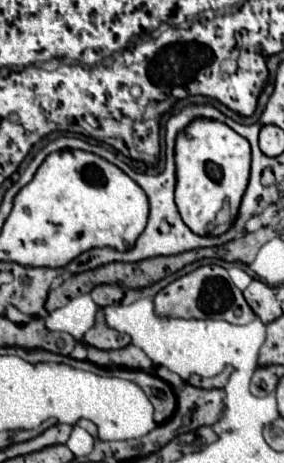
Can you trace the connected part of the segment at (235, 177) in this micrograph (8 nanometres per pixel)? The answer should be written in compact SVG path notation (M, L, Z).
M193 119L175 141L175 169L177 169L177 187L175 187L175 203L181 213L183 223L197 235L215 235L213 221L215 215L223 209L223 203L229 201L229 215L235 217L239 211L241 197L249 183L249 163L251 163L251 149L249 141L237 135L229 125L213 121L213 119Z

